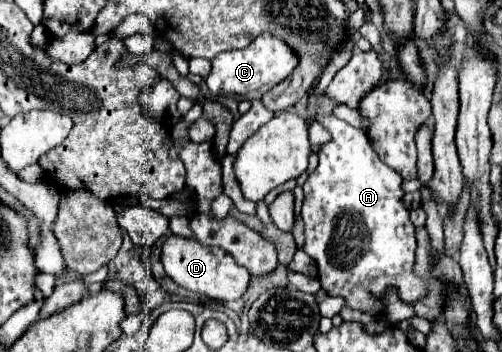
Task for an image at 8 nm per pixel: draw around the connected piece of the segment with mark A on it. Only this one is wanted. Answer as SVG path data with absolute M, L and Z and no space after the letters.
M325 116L319 118L323 122L333 140L329 144L323 144L319 152L319 166L309 174L307 182L303 184L303 208L301 216L305 222L305 244L303 252L315 262L317 266L317 280L321 282L321 288L329 296L341 296L345 298L345 306L379 316L385 312L383 298L389 288L397 290L397 296L405 304L415 304L427 296L427 284L421 280L415 272L415 226L411 224L409 210L405 208L403 196L403 176L385 166L379 158L377 152L369 146L365 134L351 124L335 118L335 116Z

